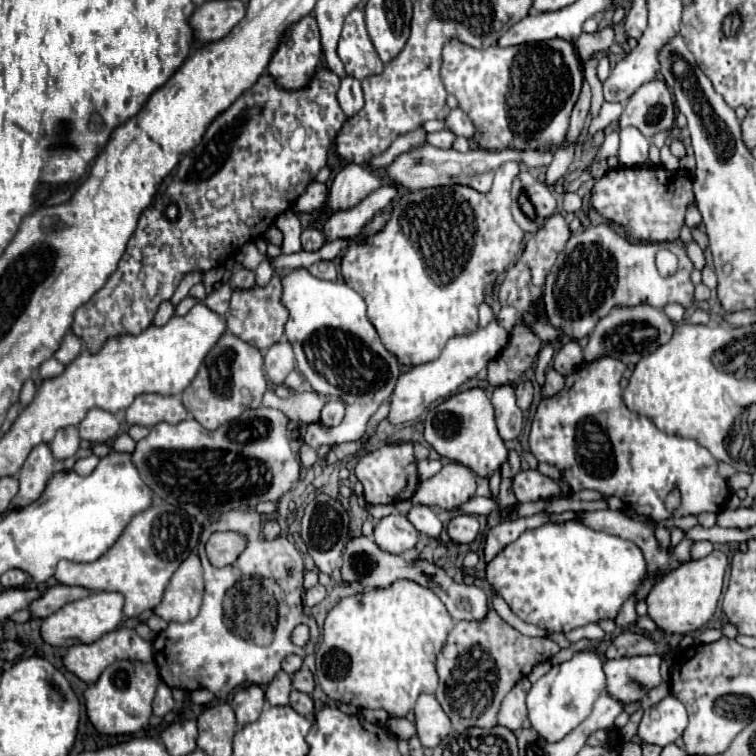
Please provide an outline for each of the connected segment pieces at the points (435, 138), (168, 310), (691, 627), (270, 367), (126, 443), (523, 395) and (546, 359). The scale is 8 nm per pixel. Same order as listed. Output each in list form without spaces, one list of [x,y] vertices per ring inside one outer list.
[[[443,129],[443,131],[437,131],[437,133],[427,133],[427,143],[433,145],[433,147],[441,147],[441,149],[451,149],[455,141],[455,135],[451,135],[451,131]]]
[[[161,303],[159,305],[159,311],[155,313],[155,325],[159,327],[159,325],[165,325],[171,317],[173,317],[173,311],[175,311],[175,307],[171,305],[171,303]]]
[[[713,551],[703,559],[683,563],[671,573],[667,573],[647,595],[649,617],[659,625],[661,631],[667,631],[667,633],[685,635],[701,629],[717,609],[727,563],[729,561],[723,551]]]
[[[287,339],[277,341],[273,347],[265,351],[265,373],[271,383],[281,385],[293,369],[295,369],[295,355]]]
[[[123,433],[123,435],[119,435],[115,441],[113,441],[113,449],[115,451],[127,451],[127,453],[133,453],[135,451],[135,441],[127,435],[127,433]]]
[[[519,381],[515,387],[515,395],[517,395],[517,403],[523,411],[527,411],[533,403],[533,385],[531,381]]]
[[[546,344],[537,357],[537,367],[535,370],[536,380],[539,385],[545,382],[545,373],[547,368],[551,365],[555,350],[552,344]]]

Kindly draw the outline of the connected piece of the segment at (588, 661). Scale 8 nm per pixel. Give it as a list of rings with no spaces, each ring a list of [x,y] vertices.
[[[581,651],[575,653],[569,661],[563,661],[559,665],[553,665],[547,675],[543,675],[529,691],[527,695],[527,709],[529,709],[529,721],[539,735],[543,735],[547,741],[559,741],[567,733],[571,733],[579,723],[591,715],[595,699],[601,695],[601,691],[607,687],[605,673],[603,673],[603,657],[595,651]]]

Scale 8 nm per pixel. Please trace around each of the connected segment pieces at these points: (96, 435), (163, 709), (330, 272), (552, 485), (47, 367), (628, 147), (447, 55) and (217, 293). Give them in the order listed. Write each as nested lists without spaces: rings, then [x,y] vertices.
[[[91,409],[79,423],[79,437],[91,443],[107,443],[119,431],[119,421],[113,413],[103,409]]]
[[[161,683],[157,689],[157,695],[155,695],[155,701],[153,701],[153,715],[165,717],[173,707],[175,707],[175,701],[171,697],[171,687]]]
[[[317,261],[309,267],[309,273],[319,279],[329,279],[329,281],[337,279],[337,267],[333,261]]]
[[[535,469],[519,471],[511,479],[511,487],[513,487],[513,493],[519,499],[519,503],[537,501],[537,499],[547,499],[547,497],[557,497],[559,495],[557,483],[553,479],[541,475]]]
[[[47,359],[47,361],[43,361],[41,363],[41,367],[39,367],[39,381],[45,381],[45,379],[53,379],[53,377],[57,377],[57,375],[61,375],[63,373],[63,365],[57,361],[57,359]]]
[[[625,127],[619,131],[621,147],[619,147],[619,163],[621,167],[637,167],[647,161],[649,139],[635,127]]]
[[[451,39],[443,47],[441,63],[441,81],[447,93],[453,93],[459,101],[459,107],[469,115],[477,127],[475,137],[471,139],[477,147],[503,151],[555,151],[565,143],[571,109],[579,97],[583,83],[583,65],[579,57],[573,57],[573,45],[565,39],[549,39],[541,43],[527,43],[515,47],[491,45],[487,49],[469,47],[457,39]]]
[[[221,283],[221,287],[213,289],[203,303],[219,315],[227,315],[229,313],[229,299],[231,299],[231,287],[227,283]]]

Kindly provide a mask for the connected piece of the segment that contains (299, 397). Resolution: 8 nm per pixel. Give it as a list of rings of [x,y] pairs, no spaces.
[[[271,389],[263,395],[263,405],[265,407],[273,407],[273,409],[279,409],[283,411],[291,421],[299,421],[299,423],[313,423],[319,419],[319,411],[323,409],[325,405],[325,397],[311,391],[311,393],[297,393],[297,391],[291,391],[289,397],[281,399],[277,397]]]

